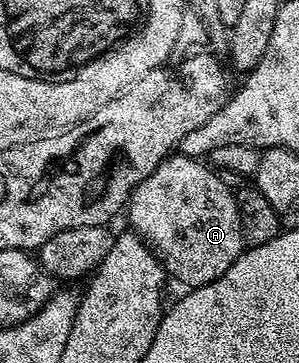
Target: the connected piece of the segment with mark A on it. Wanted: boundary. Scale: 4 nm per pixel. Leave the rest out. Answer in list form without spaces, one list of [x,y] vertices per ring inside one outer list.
[[[180,153],[170,154],[142,183],[138,183],[131,196],[131,211],[132,207],[131,230],[152,249],[166,272],[186,283],[186,288],[202,287],[223,277],[242,253],[241,222],[234,188],[225,184],[220,174],[201,159]]]

